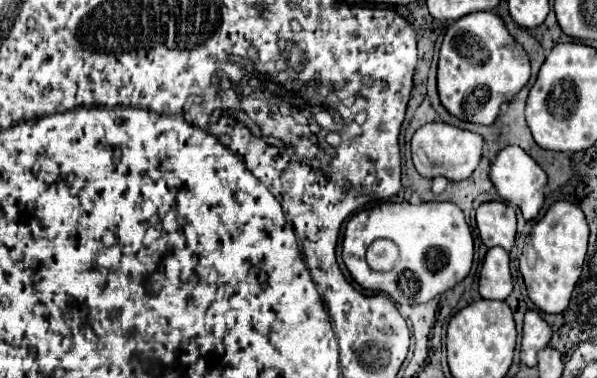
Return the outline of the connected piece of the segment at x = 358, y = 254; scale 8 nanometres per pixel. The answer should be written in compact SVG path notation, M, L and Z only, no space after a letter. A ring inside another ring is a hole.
M380 203L380 205L358 211L346 223L342 261L348 267L352 279L362 289L384 293L400 305L418 305L418 303L426 303L426 301L434 299L436 295L440 295L440 293L452 289L456 283L460 283L472 267L472 253L474 253L474 249L472 249L470 227L464 219L464 213L454 203L418 203L418 205L412 205L412 203ZM382 237L394 241L400 249L400 259L398 259L396 267L388 273L372 271L364 259L368 245L376 239L382 239Z

